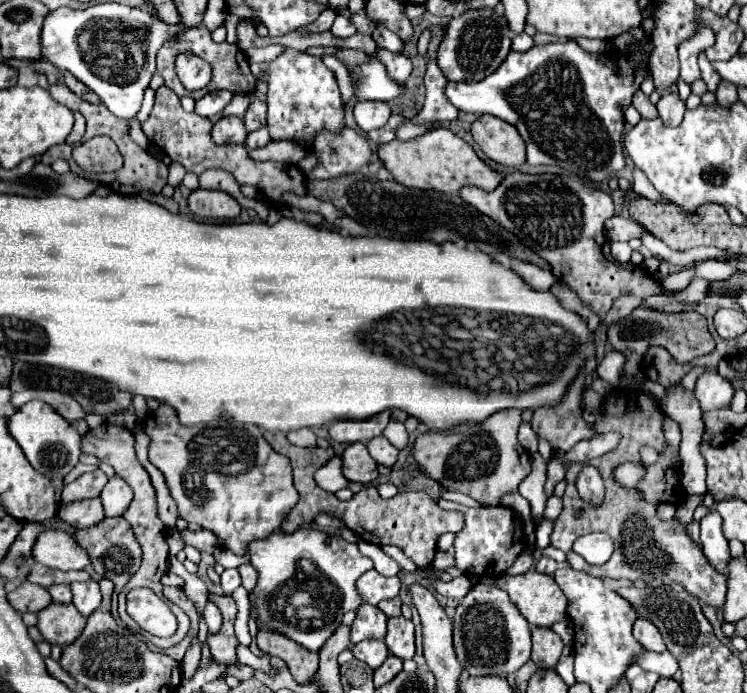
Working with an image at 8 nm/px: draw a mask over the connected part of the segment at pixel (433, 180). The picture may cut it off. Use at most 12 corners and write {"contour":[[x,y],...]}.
{"contour":[[450,129],[380,145],[406,187],[458,193],[496,189],[488,167]]}

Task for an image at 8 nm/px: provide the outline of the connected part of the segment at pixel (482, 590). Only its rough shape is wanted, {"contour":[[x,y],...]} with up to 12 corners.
{"contour":[[476,583],[454,615],[470,675],[510,675],[530,629],[508,593]]}

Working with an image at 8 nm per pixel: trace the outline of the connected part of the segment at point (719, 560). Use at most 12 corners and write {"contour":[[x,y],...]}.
{"contour":[[714,507],[700,521],[700,539],[708,561],[726,571],[728,541]]}

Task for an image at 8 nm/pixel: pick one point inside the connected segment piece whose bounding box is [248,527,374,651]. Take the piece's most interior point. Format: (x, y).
(280, 558)

